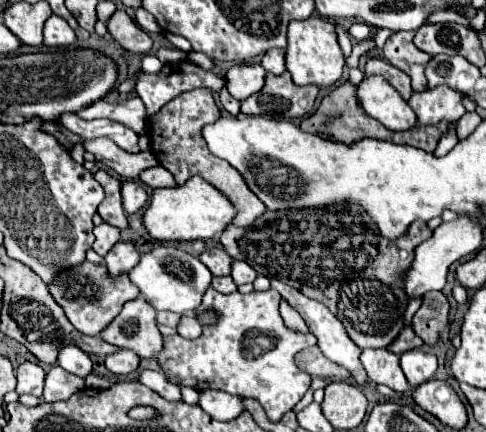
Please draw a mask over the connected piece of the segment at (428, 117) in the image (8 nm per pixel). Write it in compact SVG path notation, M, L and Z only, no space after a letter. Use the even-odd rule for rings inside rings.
M440 84L438 88L432 88L428 92L422 94L416 92L408 100L408 104L416 112L420 124L438 124L440 120L456 122L460 116L464 116L466 110L462 100L464 100L462 92Z

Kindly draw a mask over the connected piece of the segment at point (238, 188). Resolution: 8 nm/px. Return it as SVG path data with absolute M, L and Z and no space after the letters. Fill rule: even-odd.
M206 88L182 92L170 104L166 104L150 122L148 134L150 134L150 142L152 142L152 152L156 154L160 164L174 174L176 184L184 184L192 176L202 176L212 186L220 188L220 192L224 192L236 204L238 214L236 214L234 224L246 226L246 224L252 224L252 220L256 220L256 216L264 214L266 208L256 198L256 194L244 184L244 178L226 160L216 158L208 150L208 146L202 138L202 128L204 128L204 124L210 124L218 118L220 118L220 112L218 112L218 106L212 98L212 92L208 92Z

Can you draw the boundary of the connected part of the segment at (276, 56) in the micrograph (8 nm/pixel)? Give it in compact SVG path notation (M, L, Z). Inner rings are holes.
M280 48L268 50L264 54L264 58L262 58L262 66L266 68L266 72L282 74L286 70L286 66L284 66L284 50L280 50Z

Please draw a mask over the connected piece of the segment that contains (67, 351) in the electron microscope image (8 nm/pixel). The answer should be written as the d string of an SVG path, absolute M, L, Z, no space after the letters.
M68 344L60 350L56 364L62 366L66 372L76 374L80 378L86 378L92 372L92 360L88 358L88 354L80 352L80 348L74 348L72 344Z

